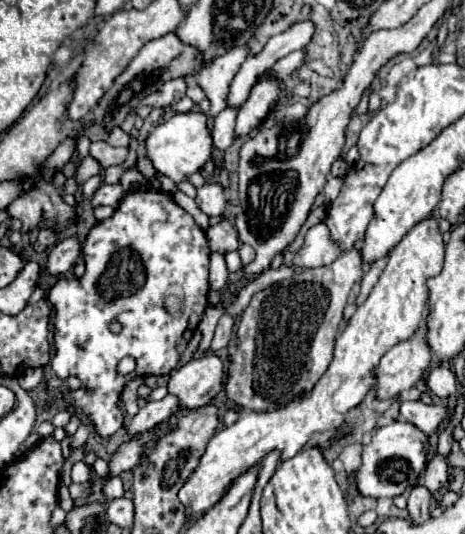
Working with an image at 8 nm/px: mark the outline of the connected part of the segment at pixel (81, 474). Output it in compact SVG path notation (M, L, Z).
M84 461L76 463L74 469L72 469L72 481L74 483L84 483L88 477L90 477L90 467Z

